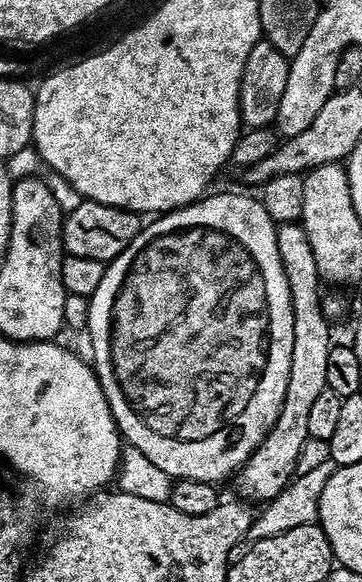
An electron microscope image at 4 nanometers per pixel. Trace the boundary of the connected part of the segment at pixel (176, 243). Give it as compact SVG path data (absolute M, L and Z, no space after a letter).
M220 193L217 197L212 196L205 195L199 201L193 201L191 205L184 205L180 209L173 209L170 213L165 213L157 216L155 219L149 220L152 222L149 225L147 222L141 228L139 235L134 239L134 243L130 243L130 247L126 247L126 251L122 251L122 255L118 255L112 261L105 264L102 283L98 283L98 291L94 291L94 295L87 302L88 337L92 340L92 357L90 356L90 361L95 368L96 376L100 379L102 391L110 403L112 414L116 420L116 426L120 428L121 438L127 444L138 447L138 451L142 451L142 455L146 455L146 459L150 459L150 463L154 463L154 467L162 467L162 471L166 471L168 477L221 483L220 481L226 480L228 476L229 480L233 474L244 466L248 456L259 447L262 439L266 439L266 435L272 430L274 423L278 419L278 415L282 411L282 403L286 399L286 387L290 379L290 355L294 351L294 311L292 310L292 300L290 299L290 287L286 279L286 271L282 271L282 259L280 258L282 245L278 240L278 226L276 222L270 219L270 215L266 215L266 207L262 207L255 196L235 197L232 193Z

